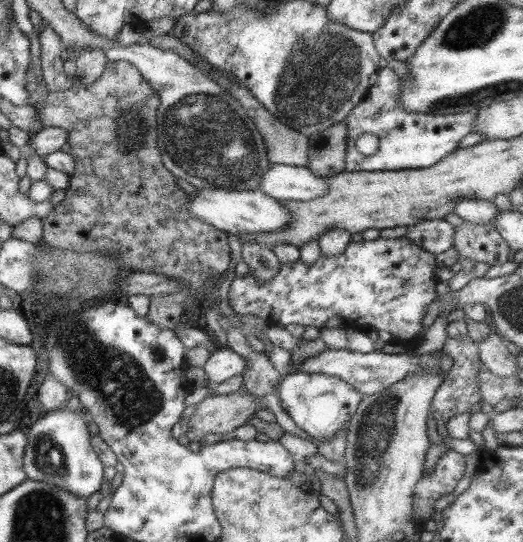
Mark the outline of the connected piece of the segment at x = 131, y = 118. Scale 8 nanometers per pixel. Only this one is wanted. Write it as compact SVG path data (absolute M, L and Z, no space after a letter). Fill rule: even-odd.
M107 61L100 77L90 86L72 85L67 91L47 92L44 97L39 123L43 128L59 128L66 133L74 173L69 177L64 199L41 221L42 242L74 253L104 253L116 257L120 267L182 279L186 290L149 296L148 321L160 329L174 329L183 320L184 299L194 295L208 276L222 275L229 268L229 249L225 232L194 218L185 209L190 195L178 187L175 177L160 161L156 146L157 94L130 63Z

